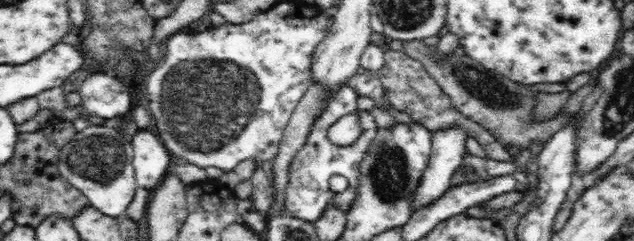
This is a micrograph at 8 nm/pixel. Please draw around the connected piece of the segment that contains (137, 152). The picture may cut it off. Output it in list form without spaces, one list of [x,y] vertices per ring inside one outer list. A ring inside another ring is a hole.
[[[139,129],[130,140],[136,183],[140,187],[153,191],[175,162],[152,129]]]

